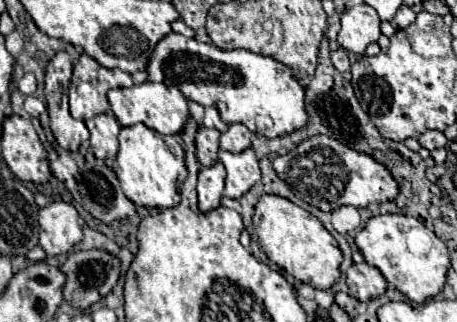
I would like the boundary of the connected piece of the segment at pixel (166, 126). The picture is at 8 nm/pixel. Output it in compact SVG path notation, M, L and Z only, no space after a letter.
M140 83L128 89L110 89L108 91L108 101L110 107L122 127L130 127L134 123L144 123L146 127L164 133L164 135L176 135L184 129L190 113L188 113L188 101L186 97L176 89L168 87L164 83Z

